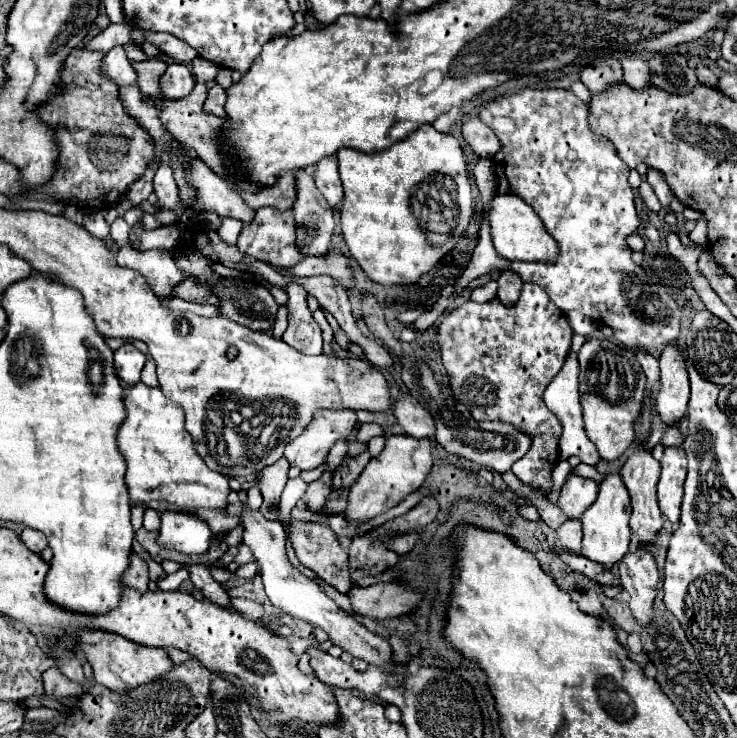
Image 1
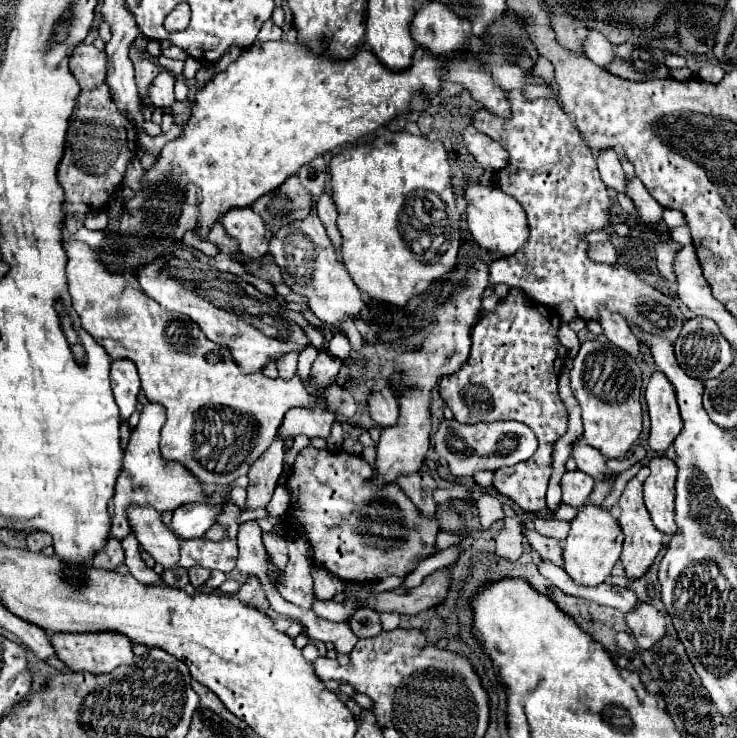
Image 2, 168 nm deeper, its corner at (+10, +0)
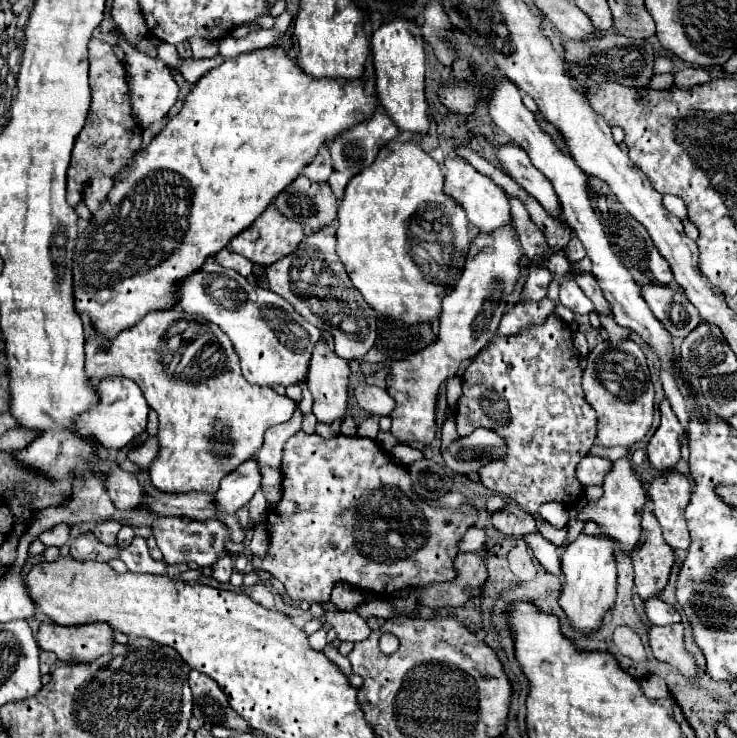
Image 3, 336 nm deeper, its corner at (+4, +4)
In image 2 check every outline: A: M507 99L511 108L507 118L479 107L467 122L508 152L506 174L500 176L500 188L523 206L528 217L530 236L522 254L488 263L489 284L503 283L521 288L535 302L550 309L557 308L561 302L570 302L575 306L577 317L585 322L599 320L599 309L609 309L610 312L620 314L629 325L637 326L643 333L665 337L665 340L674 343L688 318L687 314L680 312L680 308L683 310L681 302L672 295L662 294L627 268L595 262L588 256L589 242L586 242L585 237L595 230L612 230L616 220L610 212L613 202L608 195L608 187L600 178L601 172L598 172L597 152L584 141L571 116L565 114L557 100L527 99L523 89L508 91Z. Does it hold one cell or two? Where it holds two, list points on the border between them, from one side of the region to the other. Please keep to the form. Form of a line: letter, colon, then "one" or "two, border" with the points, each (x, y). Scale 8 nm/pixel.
A: one

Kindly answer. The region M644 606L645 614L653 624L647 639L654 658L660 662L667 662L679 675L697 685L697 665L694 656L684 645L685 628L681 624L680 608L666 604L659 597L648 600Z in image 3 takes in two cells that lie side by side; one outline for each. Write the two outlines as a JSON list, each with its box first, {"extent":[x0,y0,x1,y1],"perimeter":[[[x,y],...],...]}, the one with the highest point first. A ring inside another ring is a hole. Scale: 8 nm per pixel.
[{"extent":[644,597,682,626],"perimeter":[[[659,597],[648,600],[647,603],[644,603],[644,606],[648,620],[655,626],[669,626],[681,623],[682,611],[680,608],[666,604]]]},{"extent":[647,624,697,685],"perimeter":[[[683,624],[652,625],[649,631],[647,639],[654,658],[660,662],[667,662],[679,672],[679,675],[697,685],[697,665],[694,656],[685,648]]]}]

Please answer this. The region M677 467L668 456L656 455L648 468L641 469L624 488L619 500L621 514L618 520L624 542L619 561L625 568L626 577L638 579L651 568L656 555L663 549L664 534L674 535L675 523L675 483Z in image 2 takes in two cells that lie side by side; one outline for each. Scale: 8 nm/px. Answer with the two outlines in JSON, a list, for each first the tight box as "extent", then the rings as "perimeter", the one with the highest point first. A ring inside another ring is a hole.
[{"extent":[643,455,677,535],"perimeter":[[[656,455],[648,464],[649,476],[643,484],[643,497],[652,523],[661,533],[674,535],[675,483],[677,467],[668,456]]]},{"extent":[618,468,664,579],"perimeter":[[[643,468],[638,474],[636,474],[624,488],[619,500],[618,506],[620,506],[621,514],[618,520],[622,533],[624,535],[624,542],[622,547],[622,553],[619,561],[625,568],[626,577],[631,579],[638,579],[640,576],[645,575],[648,568],[651,568],[656,555],[663,549],[664,533],[661,533],[654,527],[650,513],[644,503],[643,497],[643,484],[646,478],[649,476],[649,469]]]}]

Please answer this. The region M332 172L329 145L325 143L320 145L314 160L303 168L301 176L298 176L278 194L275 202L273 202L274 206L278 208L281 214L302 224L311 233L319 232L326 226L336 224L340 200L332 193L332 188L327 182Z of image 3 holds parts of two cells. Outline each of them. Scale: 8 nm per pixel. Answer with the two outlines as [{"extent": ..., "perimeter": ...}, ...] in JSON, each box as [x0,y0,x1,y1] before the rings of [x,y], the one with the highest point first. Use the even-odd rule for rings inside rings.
[{"extent":[301,143,333,183],"perimeter":[[[328,143],[320,145],[316,157],[306,167],[303,168],[301,175],[306,176],[310,181],[317,183],[326,182],[333,172],[331,164],[331,154]]]},{"extent":[273,175,340,233],"perimeter":[[[301,175],[284,188],[273,203],[281,214],[315,233],[336,224],[340,200],[327,181],[317,183]]]}]

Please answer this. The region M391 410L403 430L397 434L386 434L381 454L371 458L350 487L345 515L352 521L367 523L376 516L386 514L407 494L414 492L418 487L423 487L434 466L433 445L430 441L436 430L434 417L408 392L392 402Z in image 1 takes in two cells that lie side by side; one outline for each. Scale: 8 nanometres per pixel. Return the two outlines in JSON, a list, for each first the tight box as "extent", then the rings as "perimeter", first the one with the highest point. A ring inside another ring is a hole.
[{"extent":[391,392,436,438],"perimeter":[[[405,392],[398,396],[392,402],[391,410],[403,429],[403,433],[414,438],[434,436],[436,430],[434,417],[410,393]]]},{"extent":[345,432,435,523],"perimeter":[[[403,432],[386,434],[381,454],[371,458],[356,482],[350,487],[345,515],[352,521],[367,523],[376,516],[386,514],[410,492],[423,487],[435,462],[430,440],[431,437],[414,438]]]}]

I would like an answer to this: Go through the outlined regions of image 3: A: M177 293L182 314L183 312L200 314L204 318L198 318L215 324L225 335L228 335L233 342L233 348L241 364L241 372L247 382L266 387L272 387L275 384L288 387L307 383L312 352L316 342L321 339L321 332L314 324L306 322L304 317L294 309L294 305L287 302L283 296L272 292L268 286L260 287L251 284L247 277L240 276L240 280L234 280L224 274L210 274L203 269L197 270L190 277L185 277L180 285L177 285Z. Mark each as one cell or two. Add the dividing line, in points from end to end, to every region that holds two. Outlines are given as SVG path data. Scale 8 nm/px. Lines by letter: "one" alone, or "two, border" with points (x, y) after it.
A: one

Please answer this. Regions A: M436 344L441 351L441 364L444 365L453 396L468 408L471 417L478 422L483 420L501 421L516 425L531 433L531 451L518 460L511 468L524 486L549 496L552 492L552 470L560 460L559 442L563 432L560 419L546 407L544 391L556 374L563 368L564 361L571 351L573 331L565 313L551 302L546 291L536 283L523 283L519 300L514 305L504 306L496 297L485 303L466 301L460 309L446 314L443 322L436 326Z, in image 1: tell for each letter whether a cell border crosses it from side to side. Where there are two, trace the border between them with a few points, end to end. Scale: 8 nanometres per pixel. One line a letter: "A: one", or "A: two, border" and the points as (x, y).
A: one

